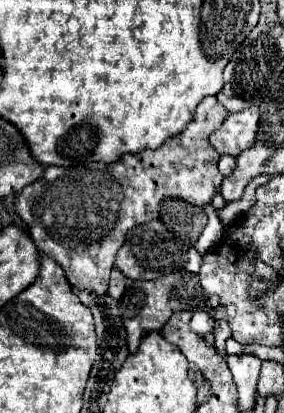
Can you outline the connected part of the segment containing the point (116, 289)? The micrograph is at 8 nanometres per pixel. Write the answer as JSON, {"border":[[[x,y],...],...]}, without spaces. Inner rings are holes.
{"border":[[[113,268],[113,270],[111,270],[111,280],[109,280],[109,290],[107,290],[107,294],[117,300],[117,298],[123,296],[125,286],[127,286],[127,278],[125,278],[117,268]]]}

